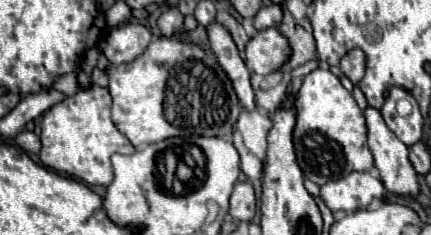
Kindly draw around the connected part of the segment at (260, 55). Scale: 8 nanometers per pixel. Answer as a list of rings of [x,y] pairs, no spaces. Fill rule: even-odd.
[[[277,28],[261,30],[257,36],[249,40],[245,50],[247,68],[261,76],[277,72],[285,62],[289,62],[289,58],[291,58],[289,40]]]

